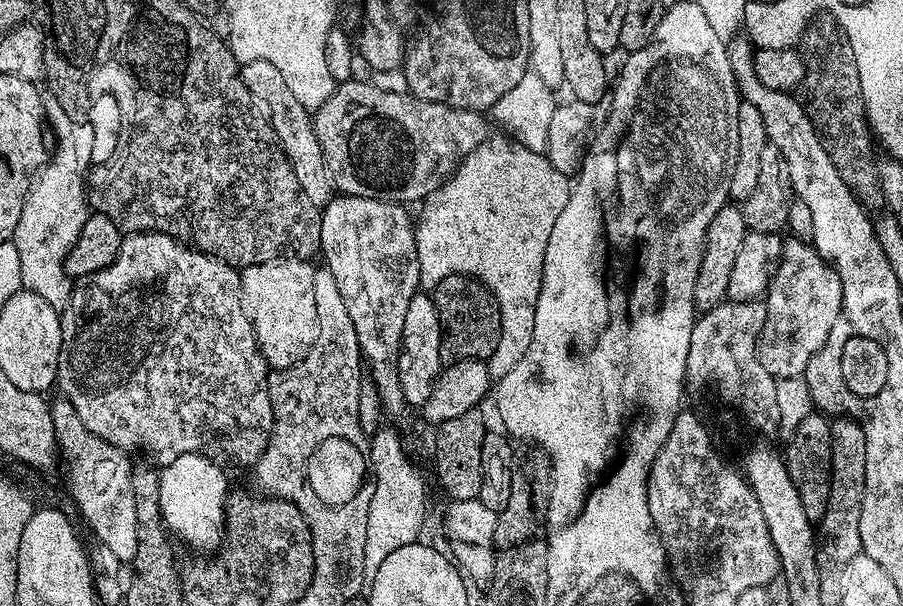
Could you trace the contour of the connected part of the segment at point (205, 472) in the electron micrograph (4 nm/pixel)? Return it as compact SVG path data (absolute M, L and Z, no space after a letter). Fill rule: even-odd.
M176 466L171 469L172 481L165 483L162 488L162 507L164 513L164 526L169 529L171 535L177 541L185 540L192 548L212 548L215 549L221 543L224 535L224 509L228 502L230 483L224 477L223 467L204 466L208 468L180 468Z

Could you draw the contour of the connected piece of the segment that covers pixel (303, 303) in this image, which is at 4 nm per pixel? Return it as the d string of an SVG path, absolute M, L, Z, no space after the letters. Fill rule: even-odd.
M281 258L273 260L270 264L255 264L240 272L240 295L244 302L244 312L252 319L252 329L256 335L256 341L260 347L260 353L266 358L269 369L287 370L292 368L298 362L302 362L308 357L310 349L317 347L318 340L316 335L320 332L320 308L316 305L316 272L311 268L309 261L304 258Z

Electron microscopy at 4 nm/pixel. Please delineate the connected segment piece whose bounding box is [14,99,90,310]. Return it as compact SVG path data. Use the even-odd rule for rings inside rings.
M47 99L44 106L45 121L56 131L60 141L55 141L50 159L28 187L26 202L22 206L22 218L18 218L14 243L20 255L20 279L56 280L54 303L64 309L72 293L73 281L64 270L64 261L74 242L82 234L82 226L88 221L90 205L86 195L86 165L81 145L76 145L78 129L70 126L70 120L57 107L56 100Z

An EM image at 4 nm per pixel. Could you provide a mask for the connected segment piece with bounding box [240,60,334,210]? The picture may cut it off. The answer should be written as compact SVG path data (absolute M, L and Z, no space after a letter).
M259 60L245 64L241 67L240 77L248 93L252 95L253 101L261 100L262 103L268 104L270 111L276 112L270 116L270 123L280 147L283 148L288 161L292 163L303 199L311 207L313 204L316 210L323 209L324 205L333 199L334 189L328 167L324 165L324 155L318 146L316 125L309 109L304 108L302 102L298 102L298 98L294 98L290 86L286 86L286 81L282 79L282 74L278 74L278 69L270 66L270 62Z

